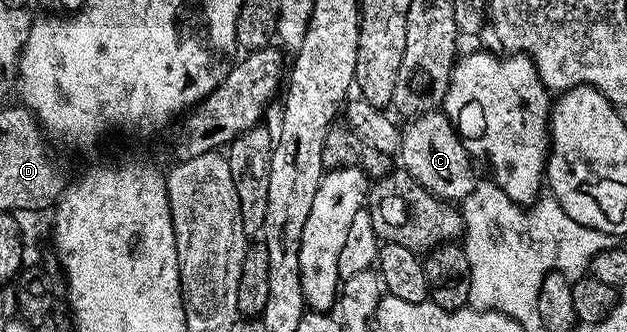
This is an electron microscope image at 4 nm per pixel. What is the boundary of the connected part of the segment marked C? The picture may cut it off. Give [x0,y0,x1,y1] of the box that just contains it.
[397,111,477,203]

